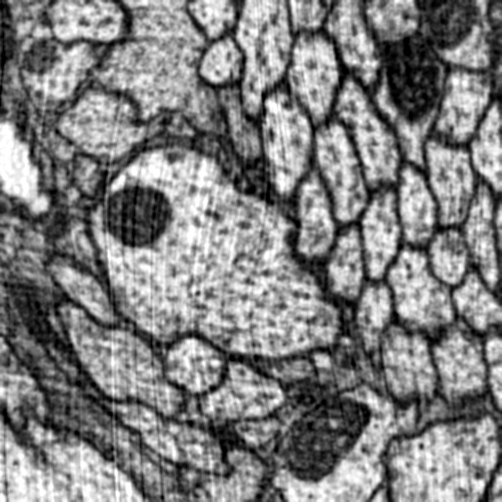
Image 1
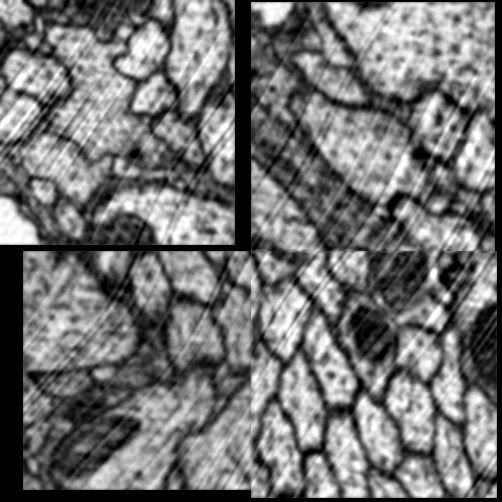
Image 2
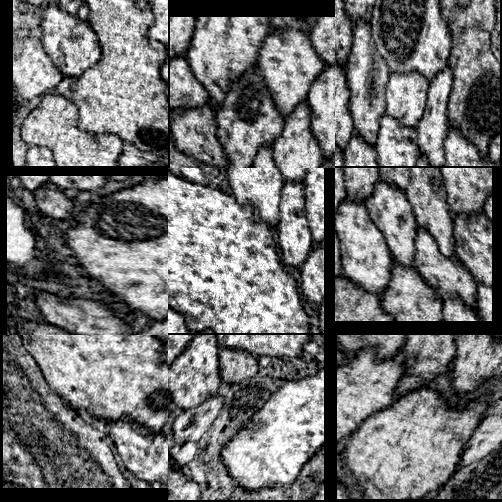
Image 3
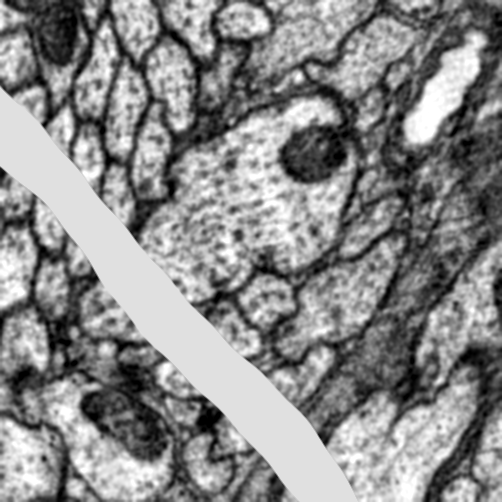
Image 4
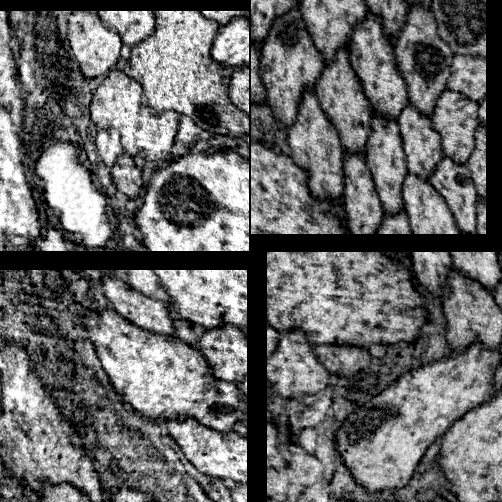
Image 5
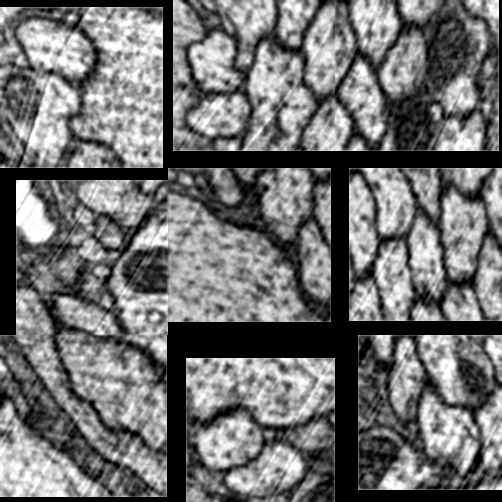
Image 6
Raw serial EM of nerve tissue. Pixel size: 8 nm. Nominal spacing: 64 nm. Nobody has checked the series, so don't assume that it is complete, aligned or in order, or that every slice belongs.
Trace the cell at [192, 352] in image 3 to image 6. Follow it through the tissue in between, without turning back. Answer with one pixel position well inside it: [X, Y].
[279, 468]

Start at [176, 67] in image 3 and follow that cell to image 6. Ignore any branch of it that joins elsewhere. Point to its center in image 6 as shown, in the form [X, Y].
[228, 116]

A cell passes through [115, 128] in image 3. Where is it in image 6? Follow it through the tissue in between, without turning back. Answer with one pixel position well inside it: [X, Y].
[129, 99]

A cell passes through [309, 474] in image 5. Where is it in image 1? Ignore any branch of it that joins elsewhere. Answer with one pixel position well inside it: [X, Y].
[237, 491]

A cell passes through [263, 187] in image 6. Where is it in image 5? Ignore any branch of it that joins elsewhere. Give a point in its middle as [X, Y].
[290, 60]

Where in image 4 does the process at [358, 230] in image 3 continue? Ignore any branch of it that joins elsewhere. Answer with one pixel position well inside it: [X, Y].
[5, 286]

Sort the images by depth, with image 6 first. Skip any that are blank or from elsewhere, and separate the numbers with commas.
6, 1, 4, 2, 5, 3

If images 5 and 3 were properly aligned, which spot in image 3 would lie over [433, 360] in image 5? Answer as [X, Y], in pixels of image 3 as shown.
[308, 374]

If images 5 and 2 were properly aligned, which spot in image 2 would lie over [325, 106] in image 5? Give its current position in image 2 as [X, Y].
[286, 398]

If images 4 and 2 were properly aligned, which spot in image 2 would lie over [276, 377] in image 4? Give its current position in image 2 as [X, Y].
[447, 220]

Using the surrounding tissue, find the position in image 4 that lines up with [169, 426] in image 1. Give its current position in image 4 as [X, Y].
[300, 365]

